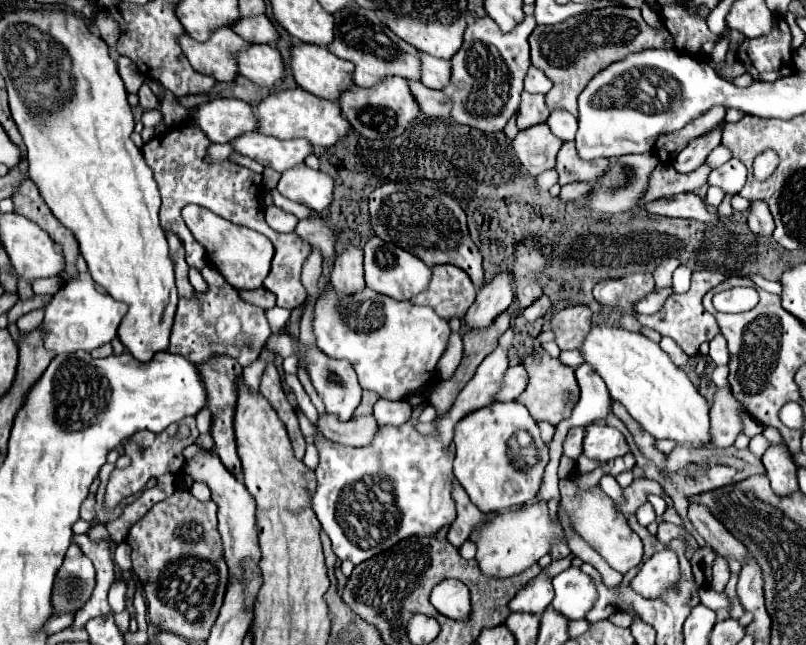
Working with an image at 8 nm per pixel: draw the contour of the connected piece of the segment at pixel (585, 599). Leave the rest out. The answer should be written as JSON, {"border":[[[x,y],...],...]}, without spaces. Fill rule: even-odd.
{"border":[[[569,567],[567,571],[553,577],[555,599],[553,609],[569,619],[583,619],[597,599],[595,585],[581,569]]]}

